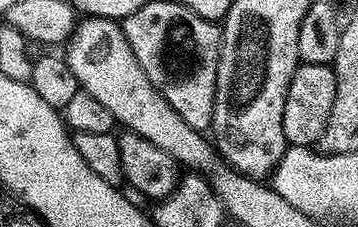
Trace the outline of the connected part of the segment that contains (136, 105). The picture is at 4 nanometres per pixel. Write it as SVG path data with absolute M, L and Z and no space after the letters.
M90 16L81 19L72 30L72 35L66 41L66 59L74 78L78 78L81 89L90 98L98 98L106 110L116 119L121 129L138 134L154 146L162 150L168 148L166 154L176 159L177 164L190 170L194 164L204 164L204 174L208 174L208 160L216 163L218 153L215 149L208 152L214 146L204 132L196 132L154 90L150 78L146 78L146 70L138 66L138 58L134 58L134 50L130 50L130 42L126 42L126 34L123 27L117 21L107 20L98 16Z

